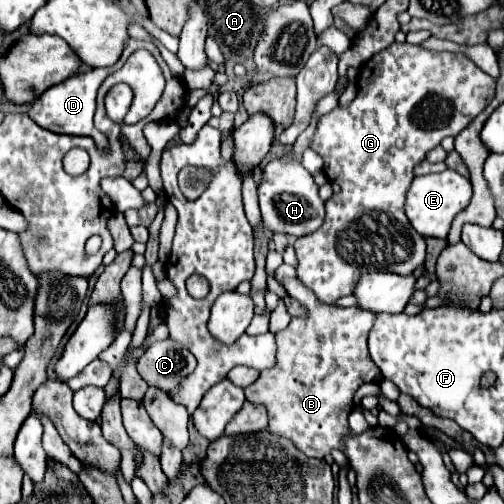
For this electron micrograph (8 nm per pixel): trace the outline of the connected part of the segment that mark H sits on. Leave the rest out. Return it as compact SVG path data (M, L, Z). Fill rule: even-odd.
M334 88L328 96L320 98L320 102L316 102L316 108L312 112L312 120L310 120L308 128L296 138L296 142L292 144L292 150L286 156L276 158L276 160L266 164L264 174L262 174L262 182L258 186L260 210L262 210L266 230L282 232L282 234L298 238L298 236L304 236L304 234L318 230L324 224L324 216L326 216L324 200L318 196L318 184L314 182L312 174L302 166L300 158L302 158L302 152L306 148L310 148L310 142L312 142L312 136L316 132L316 124L318 124L320 116L328 114L330 110L334 110L338 106L338 96L340 96L340 90Z

